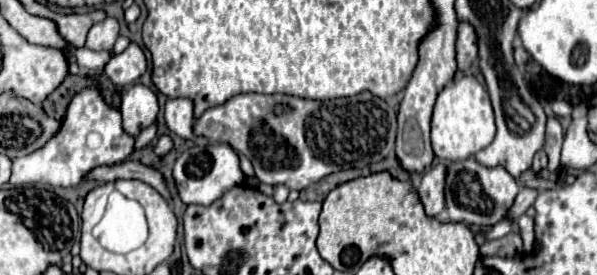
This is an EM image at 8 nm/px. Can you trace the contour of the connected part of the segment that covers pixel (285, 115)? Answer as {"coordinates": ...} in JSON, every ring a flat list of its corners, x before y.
{"coordinates":[[369,91,331,101,311,101,279,93,241,93,197,117,193,133,209,141,229,143,249,157,261,183,283,183,289,189,301,191,325,175,365,167,393,153,397,115,387,101]]}

